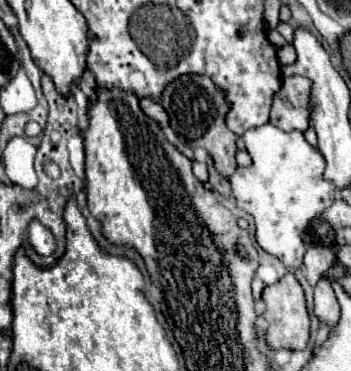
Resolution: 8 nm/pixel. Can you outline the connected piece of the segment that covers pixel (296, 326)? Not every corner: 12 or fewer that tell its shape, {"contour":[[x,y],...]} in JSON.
{"contour":[[294,274],[262,290],[266,342],[304,350],[310,318]]}

